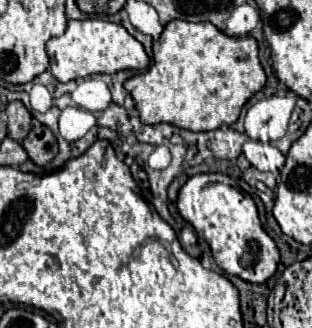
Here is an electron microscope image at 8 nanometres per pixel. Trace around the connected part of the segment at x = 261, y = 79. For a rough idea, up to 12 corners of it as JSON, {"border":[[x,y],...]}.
{"border":[[170,21],[124,81],[142,123],[232,125],[266,83],[254,37]]}

